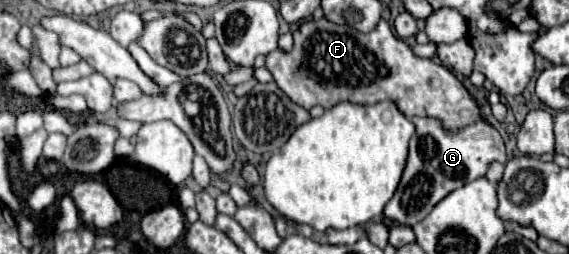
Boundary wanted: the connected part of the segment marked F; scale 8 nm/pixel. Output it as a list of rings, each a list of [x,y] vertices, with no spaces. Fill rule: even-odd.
[[[326,18],[304,22],[294,30],[292,52],[270,52],[266,68],[272,72],[278,88],[306,110],[316,104],[332,108],[344,100],[356,104],[394,100],[408,118],[438,118],[446,130],[462,130],[462,126],[482,120],[480,106],[462,82],[448,68],[414,56],[410,46],[392,34],[386,18],[380,18],[378,26],[368,34],[332,24]]]

